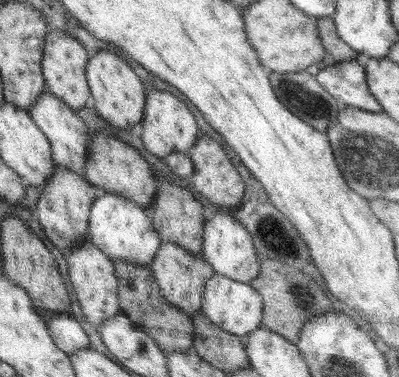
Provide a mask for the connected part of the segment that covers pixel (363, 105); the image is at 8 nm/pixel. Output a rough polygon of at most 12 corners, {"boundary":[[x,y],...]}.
{"boundary":[[363,60],[327,66],[316,80],[341,106],[383,112]]}

